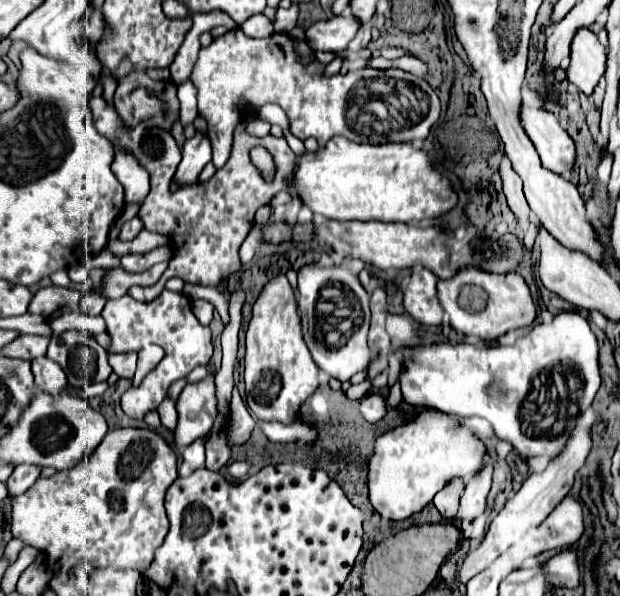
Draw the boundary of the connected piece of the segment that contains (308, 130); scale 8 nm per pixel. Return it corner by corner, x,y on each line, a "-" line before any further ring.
240,28
230,30
216,40
208,48
200,50
198,62
194,64
192,70
192,84
196,86
198,94
198,114
206,118
208,130
210,130
210,140
214,148
214,166
222,168
222,164
227,162
232,149
234,128
244,118
258,112
260,106
272,102
278,104
288,120
290,120
290,130
296,138
306,140
314,136
320,146
324,146
330,138
334,136
344,136
352,142
360,144
382,144
382,142
410,142
410,140
424,140
432,128
432,124
440,116
440,100
436,92
428,86
422,84
420,90
428,94
428,114
414,124
408,130
392,130
392,128
382,128
382,124
376,124
378,128
364,128
362,132
354,132
350,124
346,122
346,112
348,112
348,92
350,88
360,82
380,78
377,69
365,67
362,69
349,71
348,74
335,74
326,78
322,76
322,64
316,60
310,66
298,64
294,52
292,52
292,40
286,34
272,34
268,38
250,38
246,36

